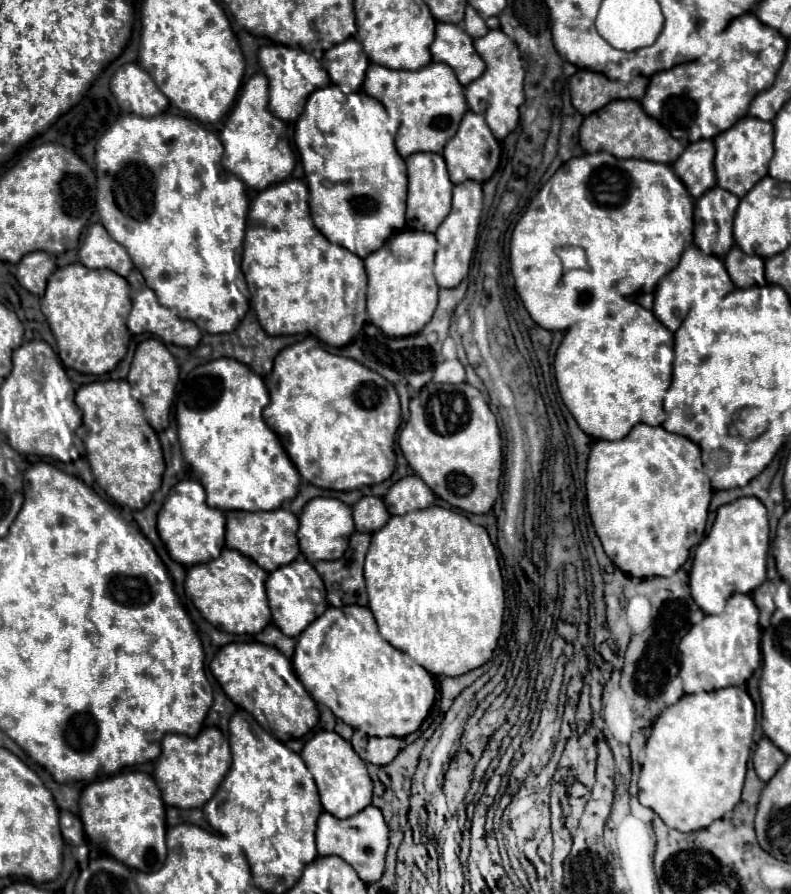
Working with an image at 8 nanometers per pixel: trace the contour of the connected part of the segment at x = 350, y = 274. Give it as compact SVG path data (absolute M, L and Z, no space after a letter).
M299 179L279 183L257 195L257 199L251 203L251 211L247 217L247 235L243 245L241 269L249 283L251 303L257 313L257 319L269 335L307 333L331 347L345 347L367 323L365 267L363 259L359 259L345 247L329 243L327 237L315 227L307 195L307 185Z

